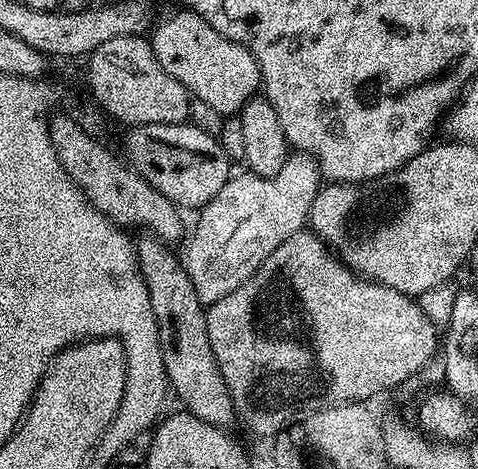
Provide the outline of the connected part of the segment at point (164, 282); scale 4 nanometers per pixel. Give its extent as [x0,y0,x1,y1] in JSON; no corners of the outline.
[135,234,235,429]

